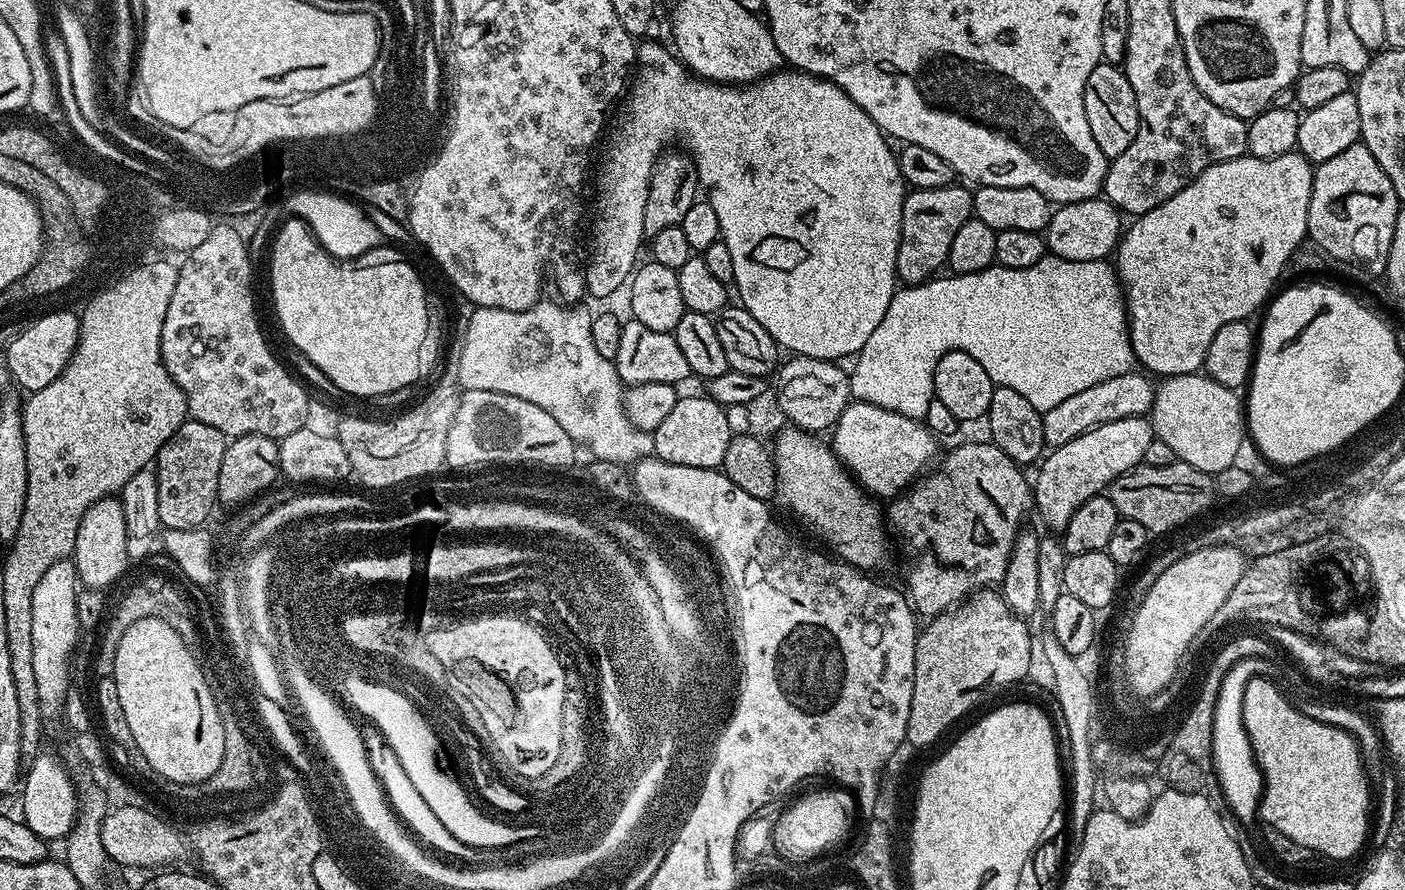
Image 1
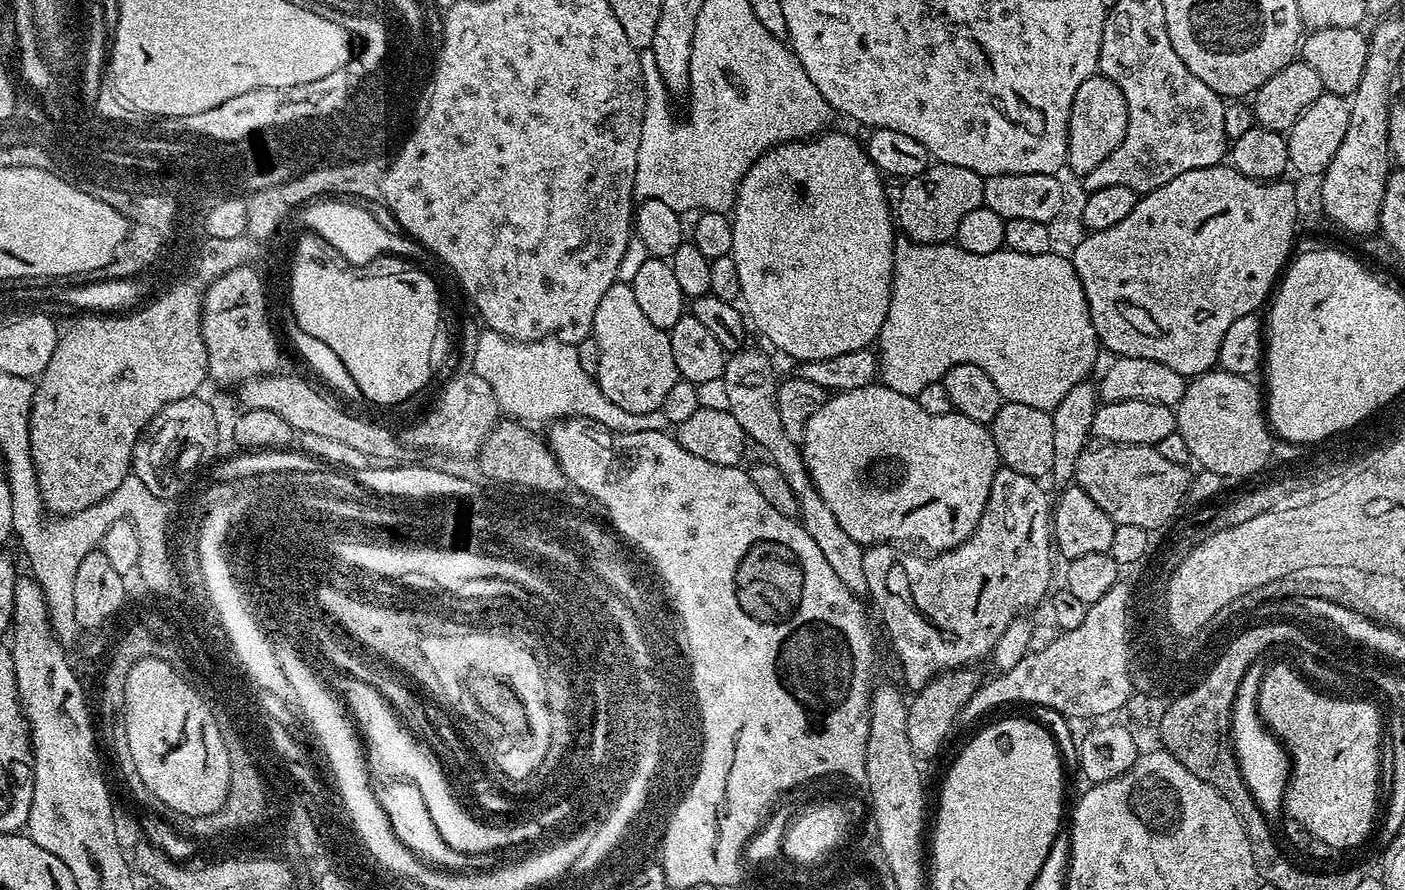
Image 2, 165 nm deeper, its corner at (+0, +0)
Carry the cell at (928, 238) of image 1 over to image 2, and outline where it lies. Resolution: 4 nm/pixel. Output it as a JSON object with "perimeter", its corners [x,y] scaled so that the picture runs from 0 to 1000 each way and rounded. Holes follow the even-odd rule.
{"perimeter":[[[668,182],[661,183],[656,196],[648,198],[647,202],[643,203],[640,208],[641,221],[636,225],[636,247],[640,260],[646,269],[652,271],[653,274],[673,274],[680,269],[682,249],[690,240],[690,236],[696,236],[700,227],[700,204],[701,199],[690,191],[688,187],[676,187]]]}

